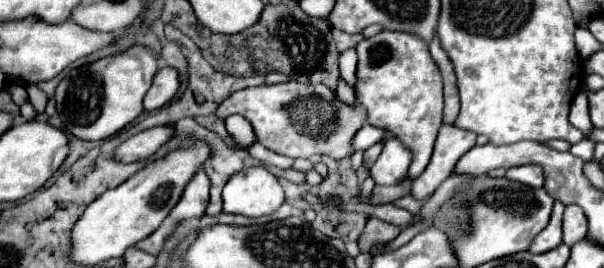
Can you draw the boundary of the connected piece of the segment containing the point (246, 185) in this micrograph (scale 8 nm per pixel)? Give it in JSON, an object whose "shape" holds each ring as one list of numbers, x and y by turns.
{"shape":[[256,165,238,171,224,187,224,211,260,217,274,213,284,203,284,189,276,175]]}

